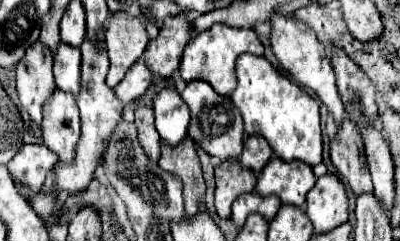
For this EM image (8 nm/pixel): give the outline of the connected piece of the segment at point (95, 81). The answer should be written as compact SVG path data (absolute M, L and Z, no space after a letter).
M87 36L81 46L81 90L79 90L79 112L81 112L81 136L79 136L79 146L75 148L75 162L59 162L57 164L57 178L55 178L55 188L57 190L67 190L69 194L77 194L79 190L85 190L87 184L93 178L95 168L101 162L101 156L105 152L105 142L109 134L115 130L121 114L123 114L123 102L115 98L113 88L105 84L105 76L109 70L109 60L107 60L107 50L103 54L95 54L95 46L87 42Z

